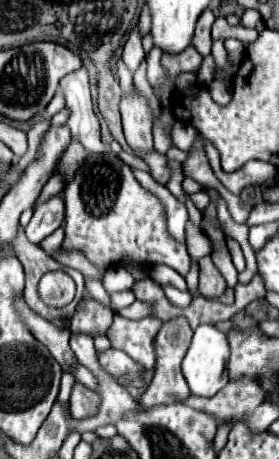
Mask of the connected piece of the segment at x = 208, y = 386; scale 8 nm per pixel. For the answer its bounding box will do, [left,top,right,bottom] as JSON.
[182,325,230,397]

